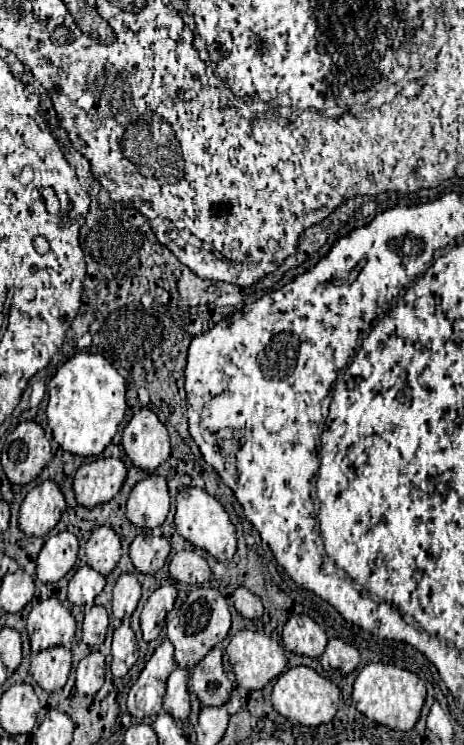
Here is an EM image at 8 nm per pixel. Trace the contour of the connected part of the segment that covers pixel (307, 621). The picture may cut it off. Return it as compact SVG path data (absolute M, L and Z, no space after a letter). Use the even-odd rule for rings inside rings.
M293 615L285 623L283 643L297 655L319 657L327 645L327 635L309 615Z

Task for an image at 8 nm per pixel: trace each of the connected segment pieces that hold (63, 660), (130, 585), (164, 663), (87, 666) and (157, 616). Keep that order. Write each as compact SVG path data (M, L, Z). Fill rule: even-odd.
M65 645L49 647L31 657L31 675L45 691L63 689L71 671L71 651Z
M121 573L113 587L113 617L129 617L141 599L141 583L135 573Z
M165 639L155 649L155 653L147 661L145 669L141 671L139 679L131 687L129 697L127 697L127 709L133 717L145 721L161 711L167 677L177 667L173 651L175 649L173 649L171 641Z
M93 649L87 657L83 657L75 669L75 687L79 693L95 695L105 681L105 657Z
M161 585L157 587L141 611L141 631L145 641L153 641L161 635L161 629L165 625L165 615L169 607L173 607L177 597L175 585Z

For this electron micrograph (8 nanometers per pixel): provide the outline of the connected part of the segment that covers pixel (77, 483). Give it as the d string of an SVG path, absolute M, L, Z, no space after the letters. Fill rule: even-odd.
M99 457L83 463L73 481L75 499L89 509L99 503L107 503L121 491L125 477L127 467L117 457Z

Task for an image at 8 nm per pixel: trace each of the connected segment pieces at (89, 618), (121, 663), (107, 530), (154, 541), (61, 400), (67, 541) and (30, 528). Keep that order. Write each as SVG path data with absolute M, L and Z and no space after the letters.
M93 605L87 613L85 613L85 621L83 621L83 641L89 647L97 647L105 641L109 629L109 615L105 611L105 607L101 605Z
M121 623L113 631L113 663L111 663L111 671L113 671L115 677L123 677L133 667L133 663L137 661L135 651L137 651L137 639L135 639L135 633L133 633L131 625Z
M105 525L95 527L87 541L85 555L87 555L87 563L93 569L107 575L109 571L115 569L115 565L119 563L119 557L121 557L119 535L111 527L105 527Z
M141 533L133 539L129 557L131 557L137 571L155 573L163 567L169 551L171 551L171 545L165 537L151 535L151 533Z
M87 351L75 353L49 381L47 425L53 431L53 439L73 455L91 457L103 453L125 417L125 391L125 379L103 355Z
M57 533L47 537L37 557L37 577L43 583L59 581L77 561L79 543L73 533Z
M47 479L27 493L19 511L19 527L27 535L43 537L57 525L65 507L67 503L59 485Z

